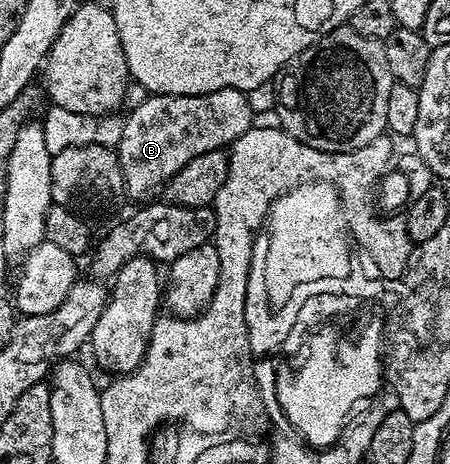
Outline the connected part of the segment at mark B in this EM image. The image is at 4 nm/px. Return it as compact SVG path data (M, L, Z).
M225 88L208 94L196 94L195 96L155 96L145 97L122 121L122 137L116 146L120 170L123 172L125 195L130 195L134 202L142 202L154 191L161 189L166 183L188 166L192 158L196 158L205 152L216 152L225 149L234 143L240 134L250 129L254 122L255 109L250 108L251 97L241 92L239 88Z

